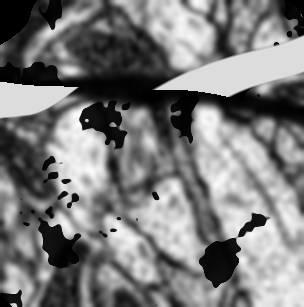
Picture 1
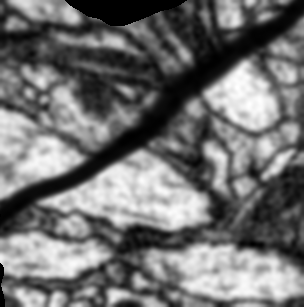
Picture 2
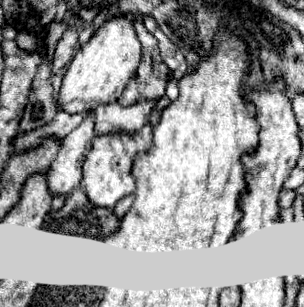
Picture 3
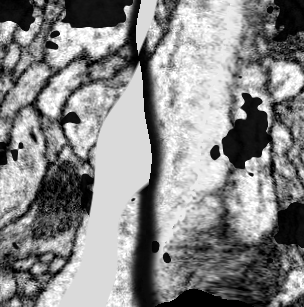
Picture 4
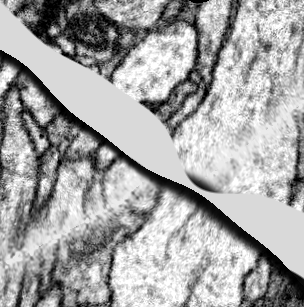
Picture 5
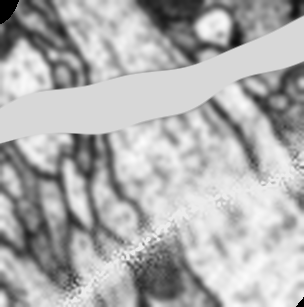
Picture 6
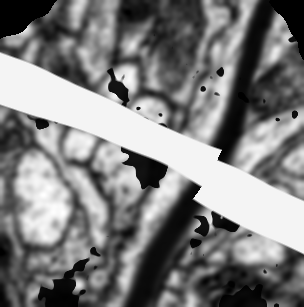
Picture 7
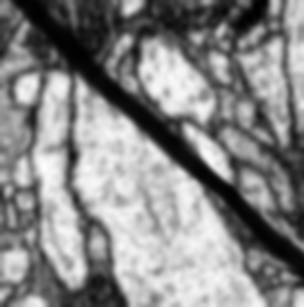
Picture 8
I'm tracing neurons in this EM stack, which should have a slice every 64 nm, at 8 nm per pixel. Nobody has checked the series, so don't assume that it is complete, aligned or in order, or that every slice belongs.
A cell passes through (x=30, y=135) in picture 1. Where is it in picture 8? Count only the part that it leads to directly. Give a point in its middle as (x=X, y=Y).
(x=218, y=63)

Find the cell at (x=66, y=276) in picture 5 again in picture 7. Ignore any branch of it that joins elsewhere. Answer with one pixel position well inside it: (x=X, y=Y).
(x=189, y=19)

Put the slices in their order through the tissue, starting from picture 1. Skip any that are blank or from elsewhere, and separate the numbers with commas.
1, 2, 7, 3, 8, 4, 6, 5

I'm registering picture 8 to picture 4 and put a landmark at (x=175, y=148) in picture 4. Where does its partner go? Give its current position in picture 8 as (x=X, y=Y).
(x=135, y=150)

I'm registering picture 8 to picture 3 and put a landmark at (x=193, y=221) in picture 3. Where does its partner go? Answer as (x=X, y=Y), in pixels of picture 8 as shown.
(x=135, y=195)

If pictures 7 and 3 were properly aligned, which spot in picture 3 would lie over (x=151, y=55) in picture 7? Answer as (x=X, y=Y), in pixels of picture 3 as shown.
(x=56, y=219)

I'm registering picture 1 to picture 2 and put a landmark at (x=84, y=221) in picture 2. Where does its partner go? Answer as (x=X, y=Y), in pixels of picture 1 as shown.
(x=275, y=142)

